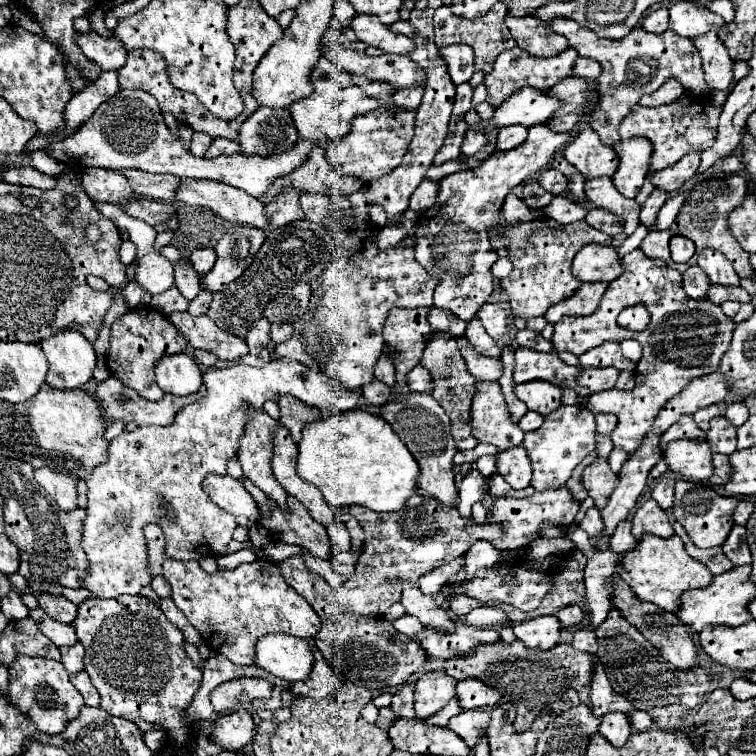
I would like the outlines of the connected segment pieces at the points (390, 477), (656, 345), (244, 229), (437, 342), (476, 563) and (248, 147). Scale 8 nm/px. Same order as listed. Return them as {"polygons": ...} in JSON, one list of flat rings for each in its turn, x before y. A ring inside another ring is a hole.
{"polygons":[[[351,409,305,425,297,473,319,487,332,508,357,503,381,513,399,511,405,499,417,495,419,465,385,419,363,409]],[[635,249,625,255,623,265,625,271,621,273,621,277,617,277,617,281,609,283,597,311,591,317,563,317,559,323,555,323,555,333,551,341,557,351,571,351,573,355,581,355,605,341,635,339,641,343,643,357,635,369,635,389,591,393,585,403,591,413,615,413,619,417,611,439,617,449,623,449,631,455,641,447,641,441,653,427,659,409,669,401,669,397,681,393,681,389,685,389,689,381,719,369,719,361,729,349,735,323,725,317,721,307,713,305,713,301,693,301,685,297,685,291,681,287,681,273,669,269,659,259,645,257,641,249],[637,303,649,309,651,321,647,329,641,333,621,329,621,325,617,325,617,315,625,307]],[[235,225,217,243,215,267,203,277,203,289,221,291,235,281,253,261,259,245,265,241,265,233,257,227]],[[437,333,427,343,419,365,429,369,431,377,433,377,433,391,431,391,431,395,433,395,433,399,439,401,439,405,443,409,447,409,447,415,451,419,451,435,455,439,457,449,459,451,473,449,477,445,477,439,471,433,471,401,473,401,473,393,477,389,475,389,475,377,471,377,467,373,465,359,461,357,461,353,457,349,457,341,453,337,447,337,445,333]],[[475,541,471,549,465,555,465,579,463,583,479,569,479,567,489,567,497,561,499,551,489,543,489,541]],[[259,107,239,129,241,153,273,155,295,145,299,133,289,109]]]}

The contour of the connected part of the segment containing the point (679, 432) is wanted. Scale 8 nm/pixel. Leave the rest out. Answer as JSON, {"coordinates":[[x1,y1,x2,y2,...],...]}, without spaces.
{"coordinates":[[684,415,661,435,661,451,665,451,667,443,677,439,705,439,705,433,697,426,692,415]]}

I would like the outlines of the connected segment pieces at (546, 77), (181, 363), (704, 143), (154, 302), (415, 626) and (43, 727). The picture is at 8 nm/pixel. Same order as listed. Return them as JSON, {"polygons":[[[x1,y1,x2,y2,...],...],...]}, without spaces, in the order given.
{"polygons":[[[513,47,513,49,505,49,505,53,499,53,497,61,493,63,493,69,485,75,485,85,489,89,489,103,493,107,499,107,507,95,511,95,517,87,521,85,533,85,533,87,551,87,555,85,557,81,565,79,573,65,575,65,575,59,577,59,577,51,573,47,565,49,561,55,553,57,553,59,543,59,543,57,529,57,521,47]],[[187,353,163,357,155,367,155,375,157,385,171,395,191,395,203,385,201,371]],[[683,93,675,103,669,103,669,105,659,105,659,107,635,105,629,111,629,115,623,119,619,127,619,135,623,141,631,137,649,139,653,143,651,171,659,171,669,165,675,165,691,149,709,149,715,141,719,113,721,113,721,107,715,107,711,103,709,93,707,95]],[[171,285,165,293,155,295,151,299,151,307,161,311,163,315,171,315,175,311,187,311,187,305,189,305,189,301,179,293,179,289,175,285]],[[403,615,401,619,397,619,395,623,393,623,393,627,397,629,397,631,401,631,401,633,405,633,411,641,415,641,415,643,419,643,417,641,417,633,421,633,421,629,423,629,423,625,415,619,415,617,409,617,409,615]],[[21,655,9,665,9,695,11,703,17,705,17,709,37,727,37,731,47,735,61,733,85,705,81,701,81,693,77,693,77,689,69,681,63,663,43,657]]]}

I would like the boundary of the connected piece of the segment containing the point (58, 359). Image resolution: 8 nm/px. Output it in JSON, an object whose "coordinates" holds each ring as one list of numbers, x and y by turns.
{"coordinates":[[59,331,41,341,41,349,49,361,47,383,57,389,75,389,93,375,97,357,93,345,79,331]]}

